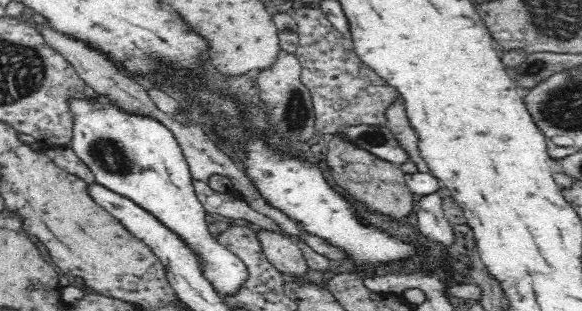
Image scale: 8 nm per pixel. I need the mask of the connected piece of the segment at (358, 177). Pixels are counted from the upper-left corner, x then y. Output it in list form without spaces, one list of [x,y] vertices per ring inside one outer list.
[[[333,138],[327,150],[327,172],[335,190],[343,196],[349,196],[359,206],[367,208],[373,214],[383,214],[391,222],[405,224],[413,212],[413,192],[407,186],[405,174],[399,170],[399,164],[387,164],[365,150],[359,150],[339,138]]]

